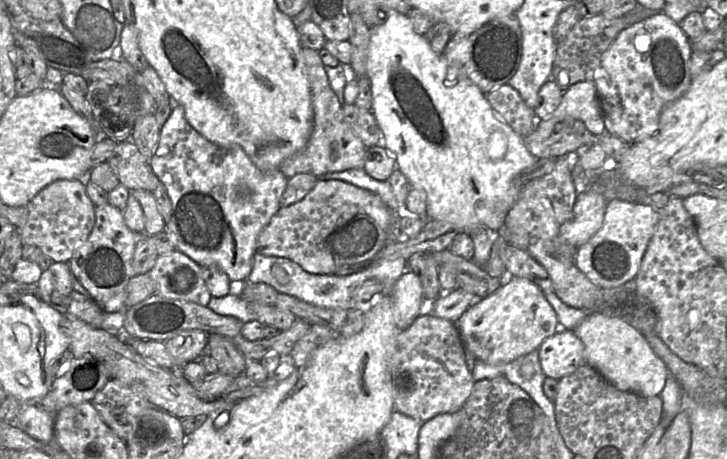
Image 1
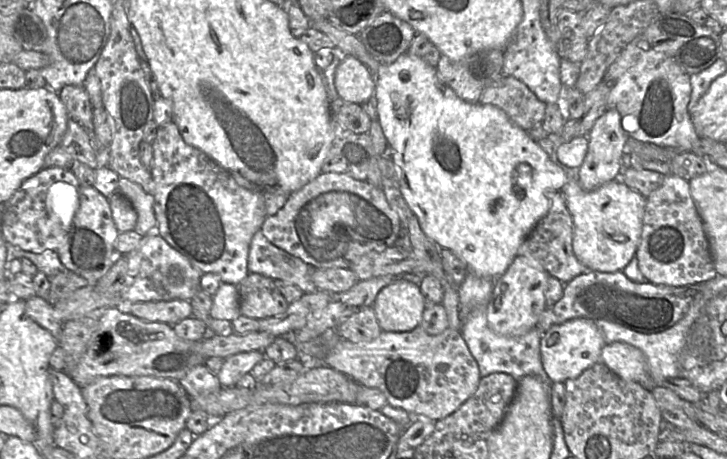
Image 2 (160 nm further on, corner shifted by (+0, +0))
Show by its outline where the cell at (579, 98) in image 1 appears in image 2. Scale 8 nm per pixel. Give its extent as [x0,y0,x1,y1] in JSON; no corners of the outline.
[537,137,647,271]

